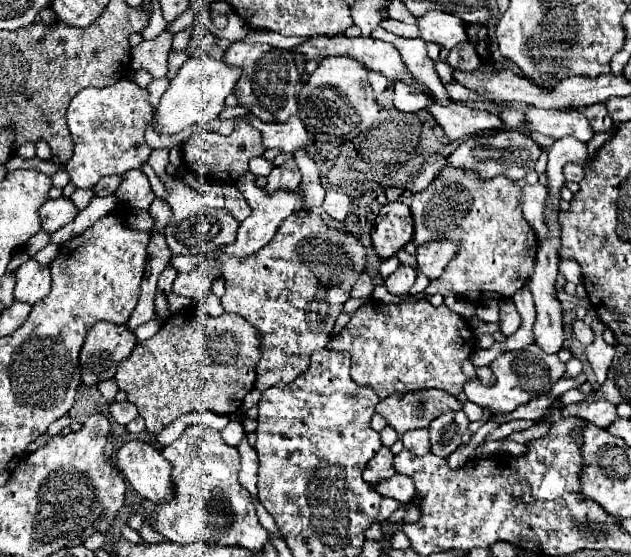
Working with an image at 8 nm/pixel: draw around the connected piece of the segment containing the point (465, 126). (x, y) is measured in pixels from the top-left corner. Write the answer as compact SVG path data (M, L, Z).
M433 102L425 110L435 118L435 122L451 140L461 140L469 134L481 130L497 130L503 126L503 120L497 120L497 116L491 112L469 108L461 102L451 102L447 106Z

